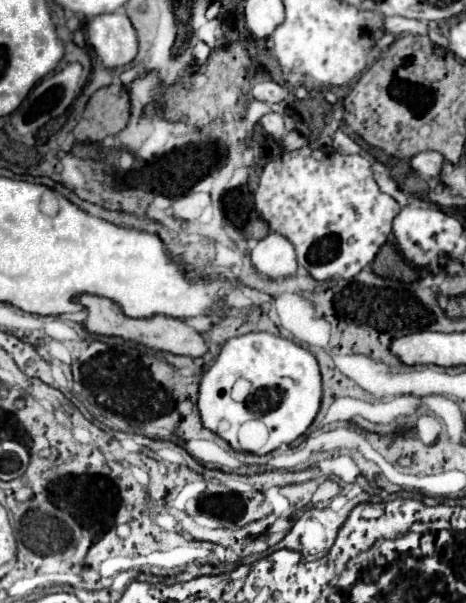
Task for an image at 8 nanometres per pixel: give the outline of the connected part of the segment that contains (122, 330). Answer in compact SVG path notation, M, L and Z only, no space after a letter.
M92 294L76 296L76 302L80 302L88 312L88 316L84 320L84 328L90 334L116 336L116 338L124 338L124 340L130 340L130 342L144 344L152 350L164 350L164 352L182 354L182 356L204 356L208 352L208 346L206 346L204 338L194 328L190 328L184 320L172 320L170 316L150 316L148 320L128 318L112 300L92 296Z

